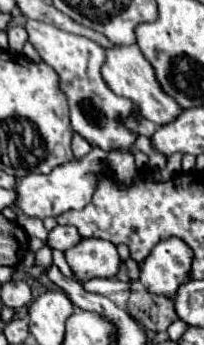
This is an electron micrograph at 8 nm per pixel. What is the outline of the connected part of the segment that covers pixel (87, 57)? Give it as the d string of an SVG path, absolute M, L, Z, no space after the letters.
M26 20L28 30L28 42L38 50L42 60L56 70L56 74L62 80L62 90L68 98L70 106L70 122L72 130L84 136L92 146L102 148L104 152L110 150L128 150L132 148L136 136L120 124L120 118L128 116L130 112L138 112L138 108L126 100L116 96L106 82L100 76L100 68L106 60L106 50L96 44L94 40L78 34L70 34L66 30L60 30L52 24L38 22L38 20Z

